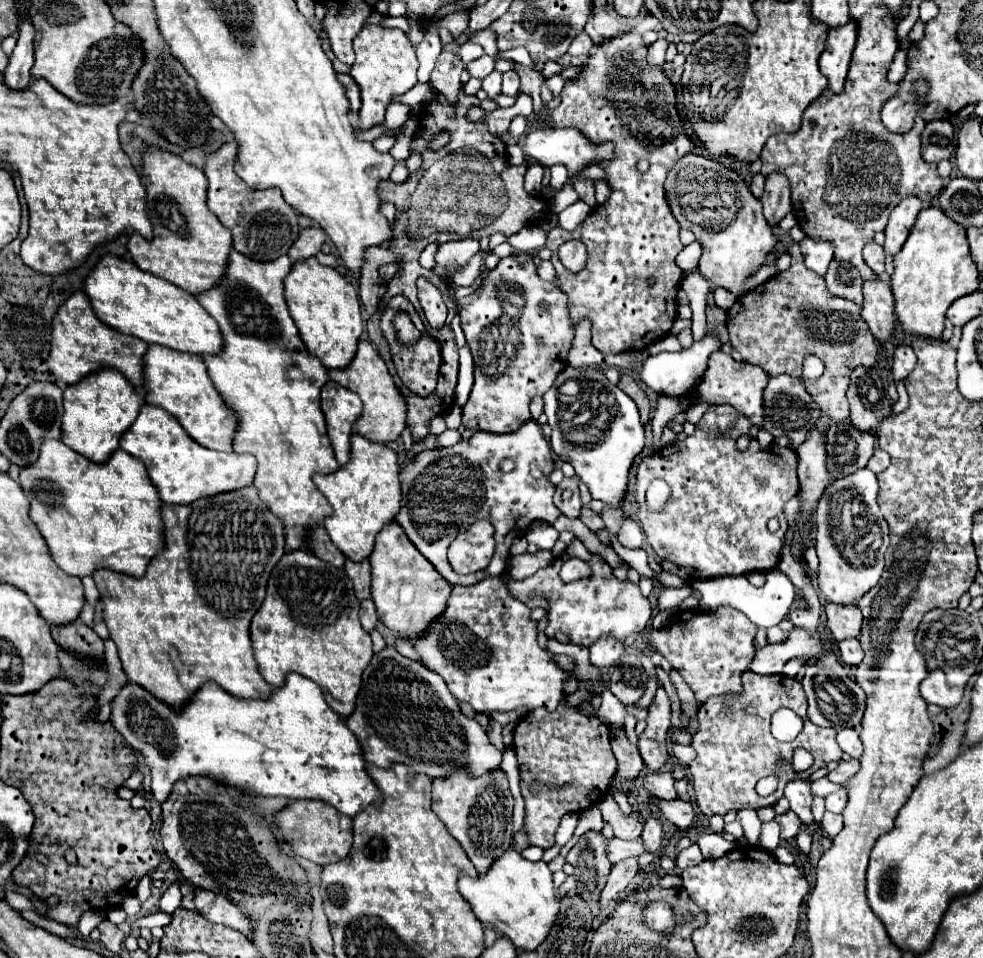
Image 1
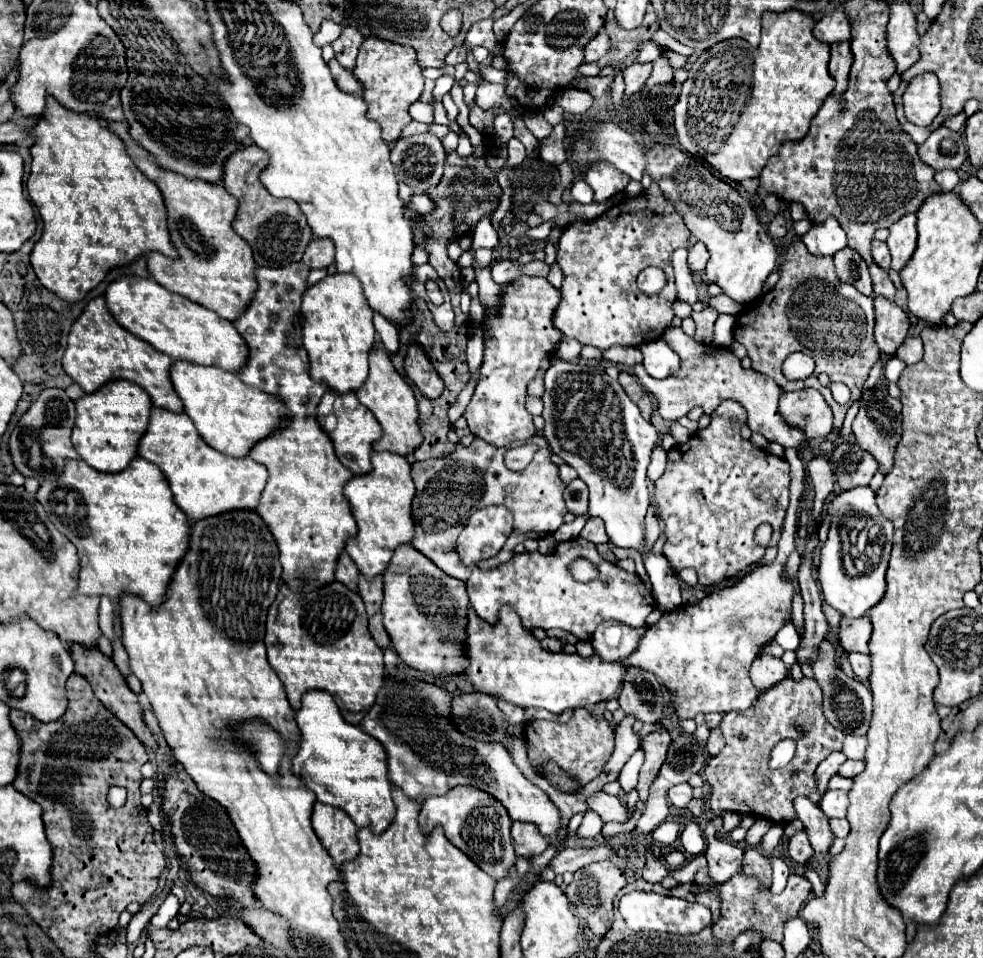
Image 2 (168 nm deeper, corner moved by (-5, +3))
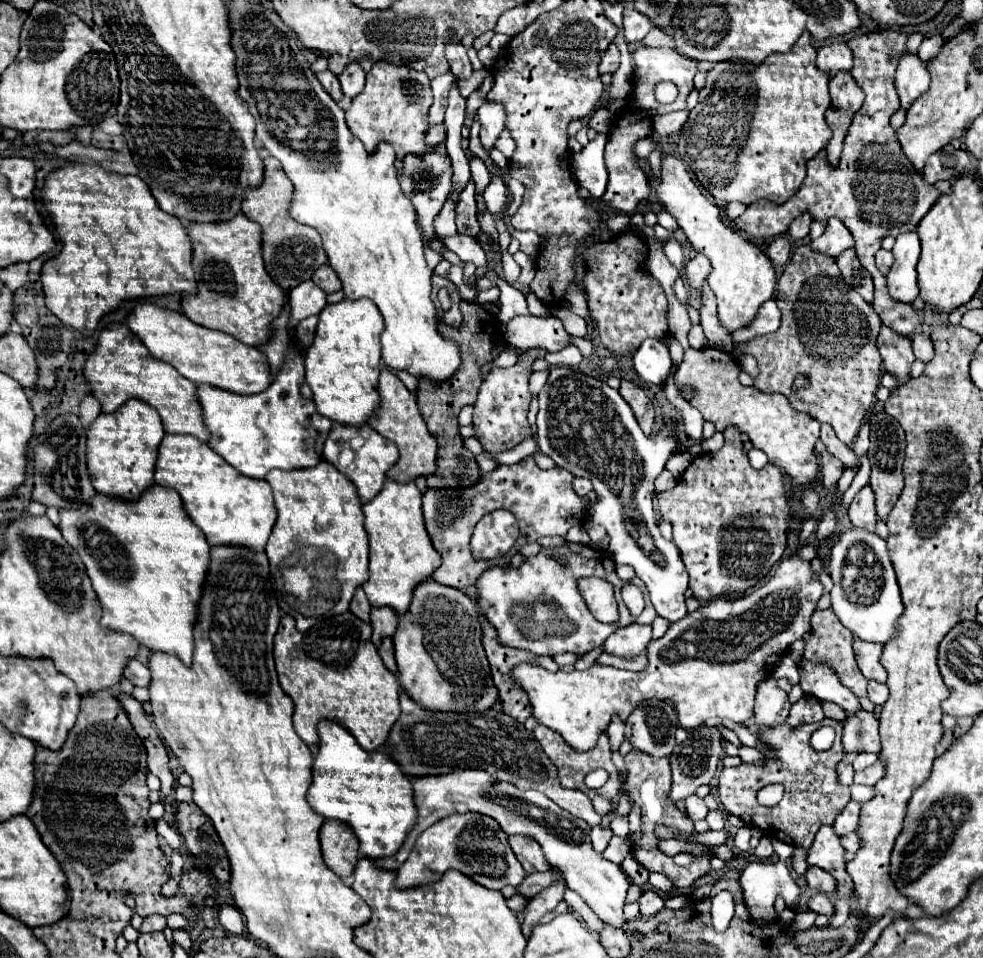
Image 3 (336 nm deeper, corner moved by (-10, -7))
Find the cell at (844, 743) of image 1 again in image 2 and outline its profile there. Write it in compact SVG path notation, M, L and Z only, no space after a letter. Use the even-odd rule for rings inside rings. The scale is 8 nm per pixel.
M846 736L846 740L844 740L844 748L842 748L842 752L850 758L850 760L862 760L864 758L864 752L866 752L866 746L868 746L868 742L866 742L866 738L864 736Z

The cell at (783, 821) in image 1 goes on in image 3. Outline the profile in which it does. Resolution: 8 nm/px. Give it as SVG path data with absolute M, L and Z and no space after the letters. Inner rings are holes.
M809 866L807 872L805 872L805 878L807 878L807 884L815 890L815 892L821 892L821 894L831 894L835 890L835 880L831 874L827 874L825 870L817 868L817 866Z

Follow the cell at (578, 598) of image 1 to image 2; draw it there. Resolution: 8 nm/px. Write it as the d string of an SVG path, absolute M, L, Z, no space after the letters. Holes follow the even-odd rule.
M582 538L556 544L552 554L540 554L538 550L524 552L524 554L512 556L508 562L492 568L492 570L480 570L480 568L472 570L472 576L468 578L468 596L470 596L470 606L474 608L474 612L492 626L498 622L500 608L508 604L516 610L516 614L522 620L522 626L528 632L532 632L536 628L540 628L540 630L556 630L558 628L558 630L570 632L578 640L590 640L594 628L604 620L618 620L618 622L624 622L632 628L642 628L646 624L648 614L654 610L654 598L650 592L646 592L646 586L638 578L638 574L624 572L618 566L610 564L608 560L600 558L600 554L596 552L596 546L588 540L582 540ZM578 558L586 558L588 562L592 562L598 568L600 576L596 580L586 582L586 584L576 582L570 574L570 564Z

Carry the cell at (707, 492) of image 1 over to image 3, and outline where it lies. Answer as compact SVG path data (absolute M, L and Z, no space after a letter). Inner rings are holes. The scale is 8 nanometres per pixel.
M731 426L729 430L725 428L723 434L725 444L721 450L695 456L691 466L679 476L677 484L657 494L659 512L673 526L673 544L681 552L681 560L689 572L689 588L697 600L713 600L757 586L781 560L787 548L787 528L793 520L785 474L773 464L755 470L743 450L737 426Z

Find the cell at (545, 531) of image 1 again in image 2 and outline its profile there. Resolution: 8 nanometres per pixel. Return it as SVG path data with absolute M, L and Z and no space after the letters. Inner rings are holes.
M558 360L544 376L544 430L542 436L548 440L550 450L560 456L568 466L572 466L578 476L588 484L590 488L590 502L588 502L588 514L576 516L572 524L562 524L560 530L556 530L552 536L556 542L578 538L582 526L588 518L598 516L606 524L608 540L618 548L630 548L636 550L642 556L646 574L652 582L652 594L656 600L656 606L660 612L676 610L682 604L680 598L680 580L676 572L672 570L670 562L664 554L654 554L644 544L644 516L650 500L648 492L648 480L646 480L646 468L650 464L650 454L660 442L658 430L646 422L638 410L638 406L624 394L618 380L612 380L606 372L592 370L582 364L564 362ZM584 416L592 416L594 426L600 426L600 432L594 436L596 444L600 444L598 438L602 438L602 446L598 450L592 446L594 442L586 440L586 430L582 426Z

